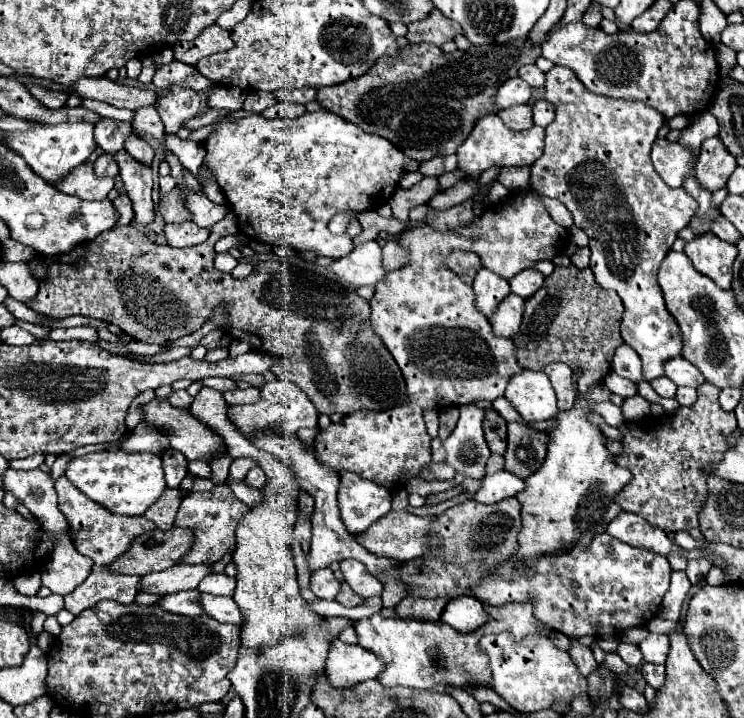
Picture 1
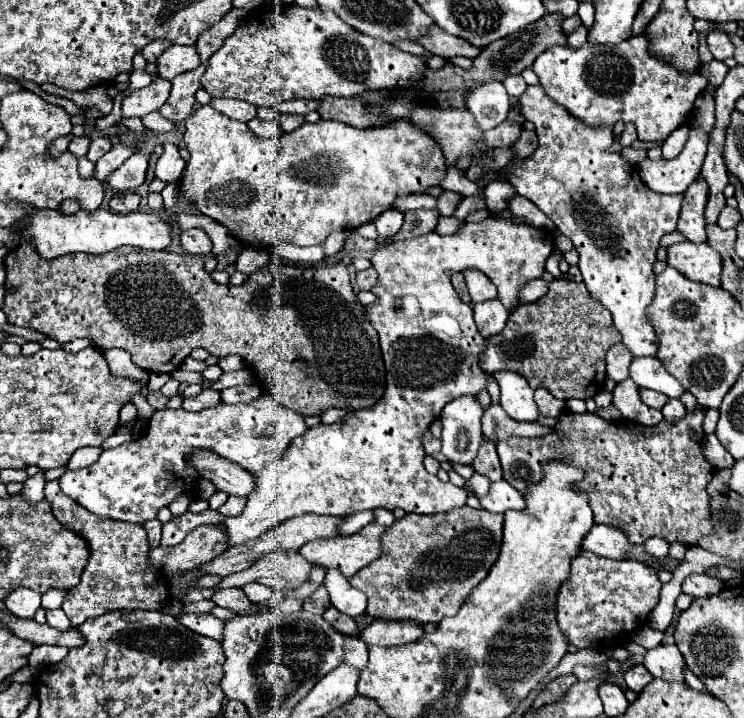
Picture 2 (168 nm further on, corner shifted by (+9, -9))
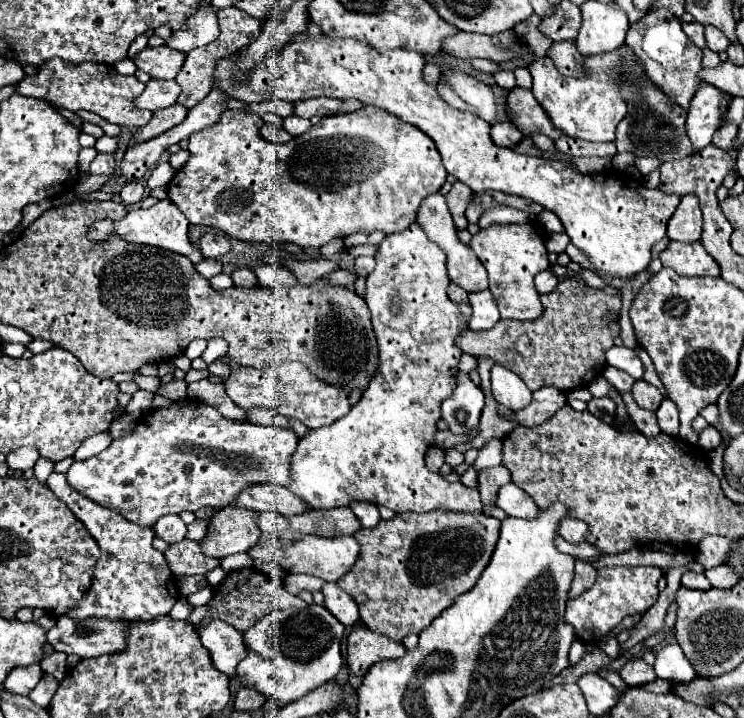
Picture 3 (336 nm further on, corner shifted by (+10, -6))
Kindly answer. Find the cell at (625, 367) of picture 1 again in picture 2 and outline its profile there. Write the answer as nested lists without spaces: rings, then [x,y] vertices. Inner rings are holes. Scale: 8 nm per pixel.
[[[618,343],[618,345],[608,349],[608,355],[610,355],[610,357],[606,357],[608,377],[614,379],[614,381],[628,379],[628,367],[630,367],[630,361],[632,361],[632,353],[622,343]],[[614,353],[616,353],[616,357],[612,359]]]

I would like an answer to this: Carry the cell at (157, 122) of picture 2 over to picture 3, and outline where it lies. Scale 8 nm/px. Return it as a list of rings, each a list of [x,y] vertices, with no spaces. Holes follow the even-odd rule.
[[[47,60],[39,66],[39,72],[35,76],[25,76],[21,82],[15,84],[15,92],[21,96],[33,96],[47,102],[53,102],[59,108],[65,110],[89,110],[99,114],[111,124],[119,126],[133,126],[141,128],[151,120],[151,112],[137,110],[133,106],[133,98],[145,88],[143,82],[139,82],[135,76],[121,76],[113,66],[109,64],[65,64],[63,60]]]

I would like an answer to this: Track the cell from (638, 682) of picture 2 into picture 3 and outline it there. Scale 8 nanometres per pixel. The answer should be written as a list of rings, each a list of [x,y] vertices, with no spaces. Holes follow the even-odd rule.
[[[641,658],[627,660],[627,664],[619,670],[619,676],[629,686],[645,686],[645,684],[649,684],[649,682],[653,682],[657,678],[655,670],[647,662],[643,662]]]

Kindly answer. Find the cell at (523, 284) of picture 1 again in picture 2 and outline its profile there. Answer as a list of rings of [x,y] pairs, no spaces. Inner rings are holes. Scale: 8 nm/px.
[[[534,279],[520,291],[520,303],[534,303],[542,295],[546,295],[546,291],[548,291],[548,283],[544,279]]]

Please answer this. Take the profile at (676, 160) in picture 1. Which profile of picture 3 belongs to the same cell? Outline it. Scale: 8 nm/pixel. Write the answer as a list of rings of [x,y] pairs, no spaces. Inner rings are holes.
[[[703,84],[697,90],[697,96],[691,102],[689,114],[687,114],[687,136],[693,144],[693,152],[699,152],[701,148],[711,144],[713,132],[721,126],[721,90],[713,88],[709,84]]]

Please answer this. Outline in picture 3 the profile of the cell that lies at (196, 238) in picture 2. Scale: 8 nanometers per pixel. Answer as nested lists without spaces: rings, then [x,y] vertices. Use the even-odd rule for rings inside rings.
[[[205,232],[199,242],[197,242],[201,254],[205,258],[219,258],[223,254],[229,252],[229,240],[223,236],[223,234],[211,234],[211,232]]]

